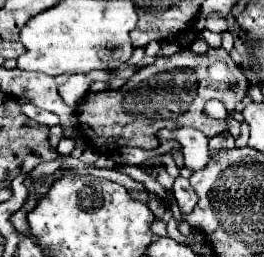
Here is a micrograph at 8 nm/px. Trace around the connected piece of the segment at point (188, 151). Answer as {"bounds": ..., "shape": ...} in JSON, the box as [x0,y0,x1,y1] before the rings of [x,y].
{"bounds":[156,127,208,171],"shape":[[[180,127],[180,129],[160,129],[156,133],[158,141],[164,143],[168,139],[174,139],[178,143],[182,143],[185,167],[191,171],[202,169],[208,159],[208,137],[198,131],[198,129],[188,129],[188,127]]]}

